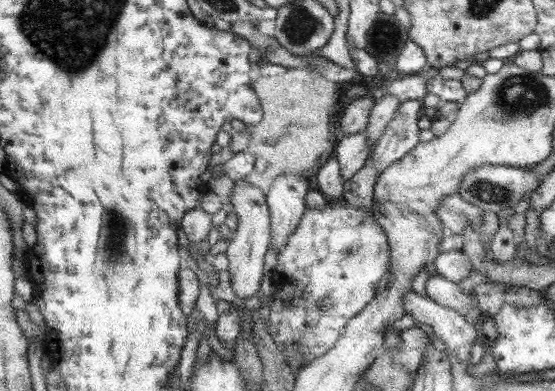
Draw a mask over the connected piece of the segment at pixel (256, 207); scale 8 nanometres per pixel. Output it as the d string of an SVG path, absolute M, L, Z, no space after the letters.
M245 178L235 181L234 192L230 196L230 203L234 206L235 213L239 218L239 227L232 234L230 245L227 248L229 261L229 275L231 276L231 288L239 299L249 299L257 296L261 288L263 278L263 259L270 246L270 211L266 202L266 195L251 186Z

